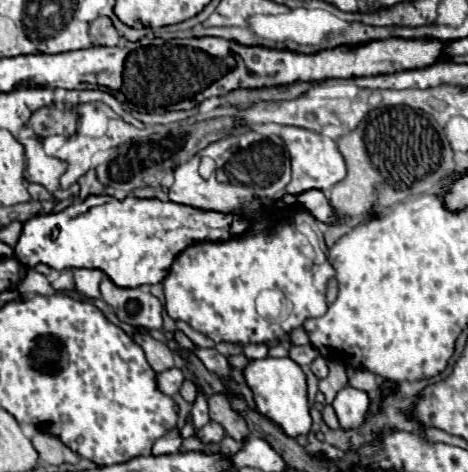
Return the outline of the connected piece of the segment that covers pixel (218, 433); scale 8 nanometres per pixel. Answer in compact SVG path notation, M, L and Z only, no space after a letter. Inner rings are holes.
M210 422L208 426L196 430L196 434L198 434L204 442L218 442L218 440L224 438L224 428L218 426L216 422Z

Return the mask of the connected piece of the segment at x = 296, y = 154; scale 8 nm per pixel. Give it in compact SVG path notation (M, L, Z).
M282 126L280 138L284 140L284 144L288 148L290 164L292 164L292 180L286 186L288 194L300 194L300 192L308 192L308 190L330 192L334 184L344 180L346 162L332 138L326 138L318 132L312 132L306 128L296 128L296 126Z

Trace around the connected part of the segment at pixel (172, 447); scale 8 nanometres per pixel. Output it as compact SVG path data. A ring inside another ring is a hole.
M174 428L172 432L168 432L168 436L162 436L154 448L152 448L152 454L158 456L158 454L172 454L172 452L178 452L182 446L182 436L180 436L180 430Z

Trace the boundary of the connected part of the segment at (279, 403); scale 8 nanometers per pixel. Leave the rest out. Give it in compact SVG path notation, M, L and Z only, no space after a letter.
M264 358L264 360L252 360L242 370L246 384L250 386L256 402L256 410L272 420L282 432L290 438L298 438L310 432L312 418L308 412L308 398L306 398L306 376L302 368L292 362L290 358Z

